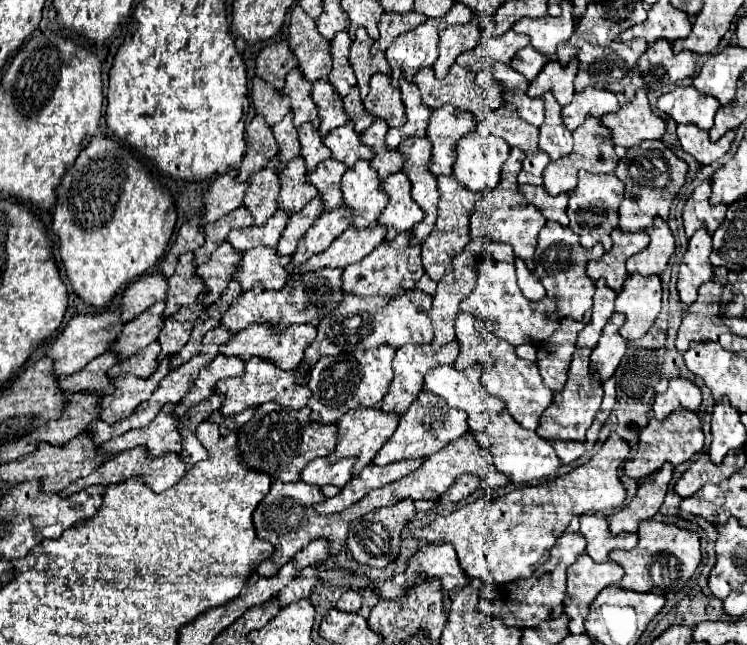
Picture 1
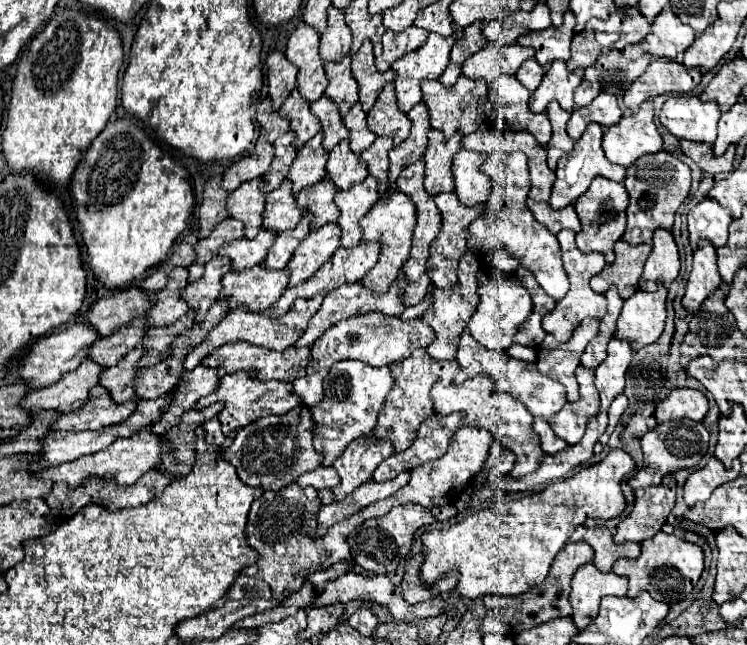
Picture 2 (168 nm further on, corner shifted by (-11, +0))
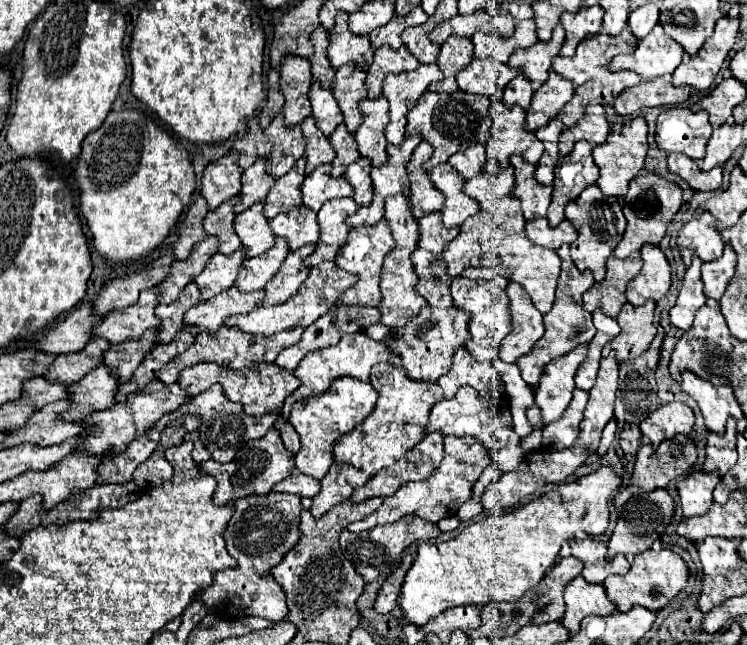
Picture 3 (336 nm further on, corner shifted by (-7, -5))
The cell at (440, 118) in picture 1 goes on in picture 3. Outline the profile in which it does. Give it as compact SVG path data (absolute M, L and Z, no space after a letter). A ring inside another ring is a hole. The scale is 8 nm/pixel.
M423 141L415 149L411 161L407 163L407 173L409 173L409 183L411 183L409 207L411 207L411 215L415 219L421 219L443 207L443 193L435 191L435 187L431 187L433 183L429 181L429 175L423 171L423 163L431 155L433 155L433 147Z

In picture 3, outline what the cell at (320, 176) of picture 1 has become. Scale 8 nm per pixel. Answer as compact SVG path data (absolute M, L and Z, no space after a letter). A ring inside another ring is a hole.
M297 207L289 213L281 213L269 219L269 227L277 237L287 239L289 251L295 251L307 243L319 241L319 223L317 213L307 207Z

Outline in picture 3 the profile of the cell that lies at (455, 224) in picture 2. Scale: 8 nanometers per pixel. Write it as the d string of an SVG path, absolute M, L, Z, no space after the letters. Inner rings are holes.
M431 213L423 219L419 219L419 245L417 249L411 253L411 261L415 265L415 273L417 273L417 283L415 283L415 291L431 305L431 307L451 307L451 295L449 295L449 277L447 277L447 269L443 263L443 249L445 245L455 239L459 233L459 227L443 227L441 223L441 215L439 213Z

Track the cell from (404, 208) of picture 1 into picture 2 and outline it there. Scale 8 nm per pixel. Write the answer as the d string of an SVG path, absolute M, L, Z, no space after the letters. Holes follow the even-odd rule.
M393 190L377 200L377 204L367 212L367 218L361 220L361 228L363 228L363 242L379 240L383 244L377 264L367 272L363 284L371 290L387 292L387 288L391 286L391 282L399 272L399 266L403 266L411 250L411 230L415 228L415 204L407 198L407 194Z

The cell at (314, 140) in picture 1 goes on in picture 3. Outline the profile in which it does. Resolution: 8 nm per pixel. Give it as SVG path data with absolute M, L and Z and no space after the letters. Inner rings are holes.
M301 157L295 167L275 181L267 197L263 199L263 211L267 219L273 219L277 213L291 211L301 205L301 183L305 179L305 157Z

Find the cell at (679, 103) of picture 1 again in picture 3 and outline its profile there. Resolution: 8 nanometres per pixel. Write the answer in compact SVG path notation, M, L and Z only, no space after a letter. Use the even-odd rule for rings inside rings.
M671 107L657 119L655 143L665 153L683 153L699 161L705 155L705 145L713 131L707 117L705 111L693 113L685 107Z

